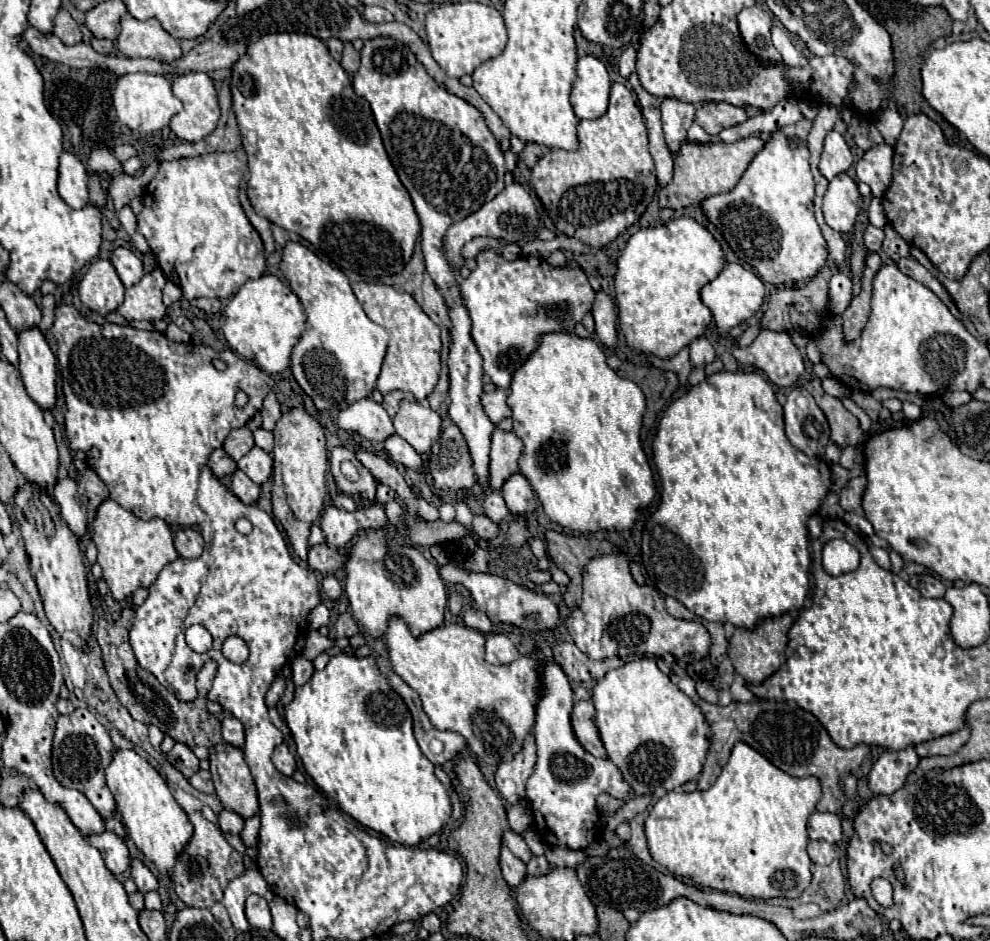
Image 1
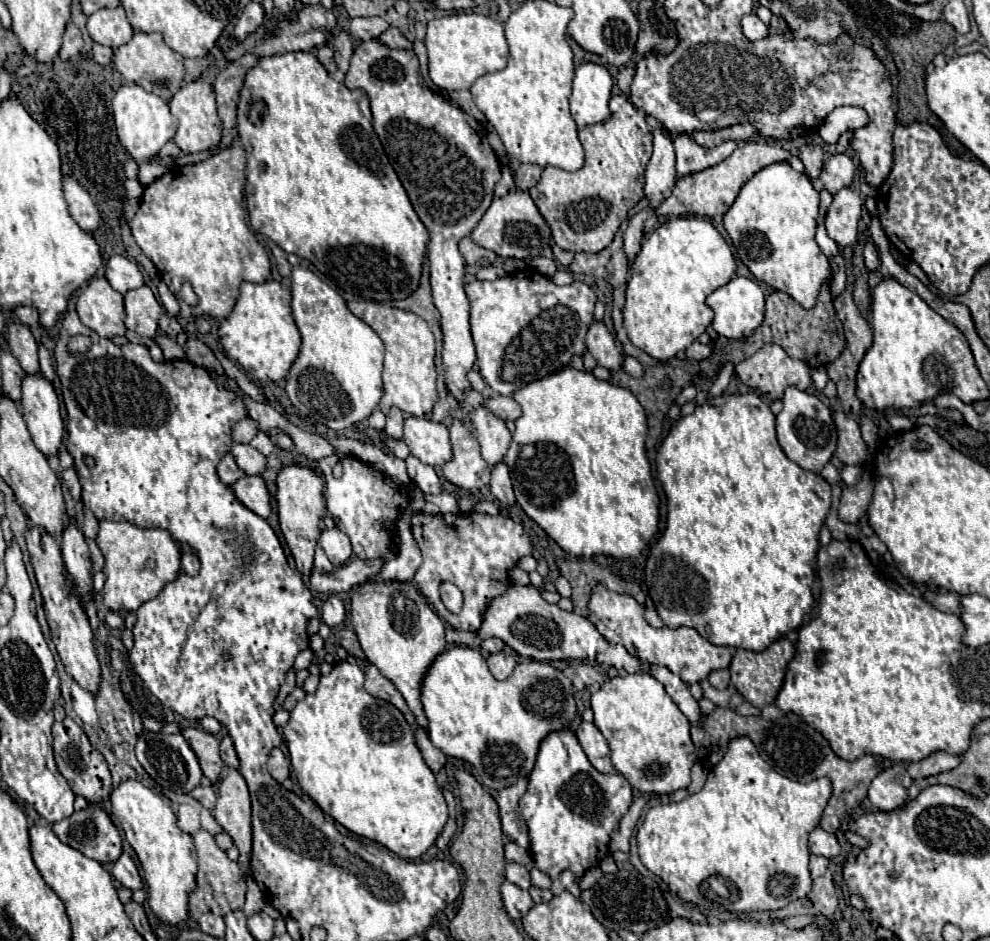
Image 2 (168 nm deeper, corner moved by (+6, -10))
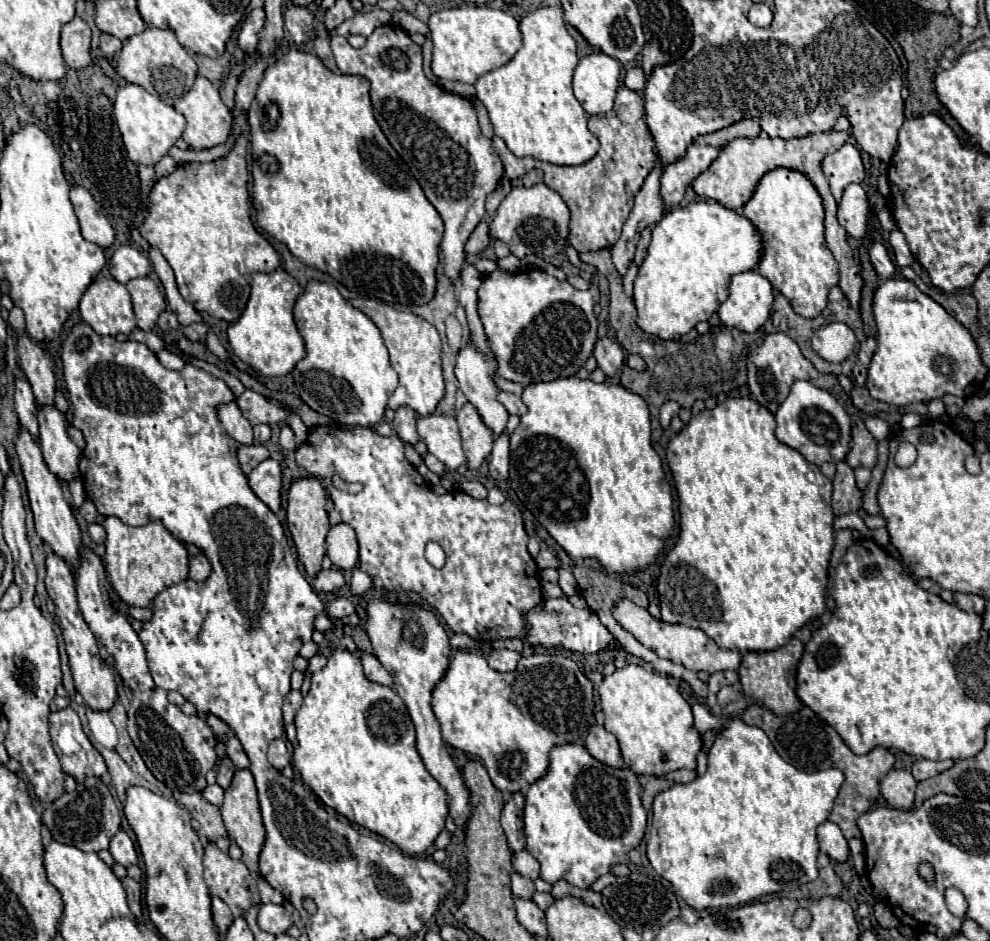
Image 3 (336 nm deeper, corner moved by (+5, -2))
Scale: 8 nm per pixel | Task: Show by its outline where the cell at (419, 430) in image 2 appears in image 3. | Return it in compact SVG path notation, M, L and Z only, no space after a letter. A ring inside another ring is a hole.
M430 414L418 418L418 434L426 442L428 452L434 454L440 462L444 462L446 468L456 470L466 464L460 430L454 416Z

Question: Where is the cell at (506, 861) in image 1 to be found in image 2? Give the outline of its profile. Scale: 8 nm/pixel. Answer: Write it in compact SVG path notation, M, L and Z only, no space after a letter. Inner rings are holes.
M509 880L503 882L501 896L503 896L503 904L505 904L511 918L521 918L533 906L533 900L531 900L529 892L521 890L519 886L513 886L513 882L509 882Z

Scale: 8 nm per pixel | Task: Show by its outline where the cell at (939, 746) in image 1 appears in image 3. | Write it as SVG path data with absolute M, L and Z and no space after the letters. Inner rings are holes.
M918 760L912 766L912 776L916 778L916 782L922 782L922 780L938 776L942 770L948 770L952 764L954 764L954 760L938 760L938 762L934 762L934 760Z

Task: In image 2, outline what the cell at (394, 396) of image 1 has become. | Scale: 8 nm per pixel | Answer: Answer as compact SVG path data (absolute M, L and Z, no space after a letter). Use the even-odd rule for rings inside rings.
M393 406L389 412L387 412L387 426L385 426L385 432L393 438L401 438L403 434L403 412Z

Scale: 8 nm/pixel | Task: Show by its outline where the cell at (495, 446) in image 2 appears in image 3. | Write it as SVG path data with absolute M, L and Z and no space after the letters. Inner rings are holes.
M470 338L470 342L464 348L460 348L458 358L456 358L456 366L454 366L454 376L458 380L458 388L464 392L464 396L468 398L468 402L472 402L478 408L478 412L480 412L482 420L486 422L486 426L494 432L494 438L498 438L504 432L506 420L508 420L506 408L496 400L496 396L500 392L500 388L496 386L496 382L492 378L496 374L496 364L498 364L496 358L492 354L480 352L476 348L474 340Z

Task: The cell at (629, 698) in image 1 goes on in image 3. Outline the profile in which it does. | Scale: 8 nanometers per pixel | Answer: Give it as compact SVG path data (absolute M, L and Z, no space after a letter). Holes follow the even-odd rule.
M628 664L606 676L598 694L606 716L604 728L618 738L626 768L638 776L662 776L680 768L696 768L702 740L692 722L692 708L676 682L644 666Z

